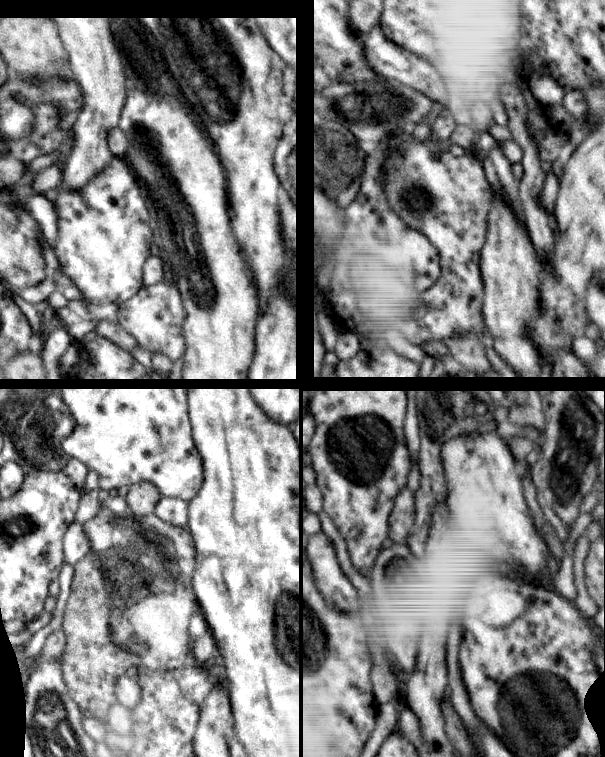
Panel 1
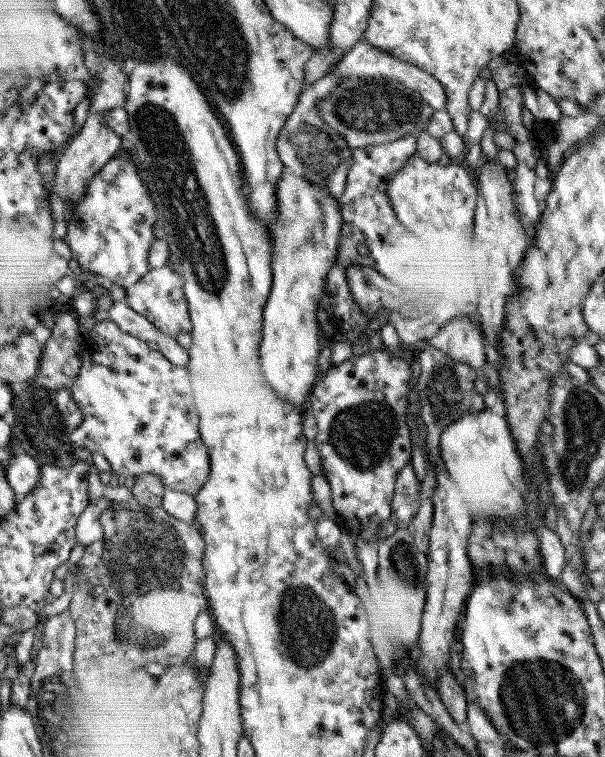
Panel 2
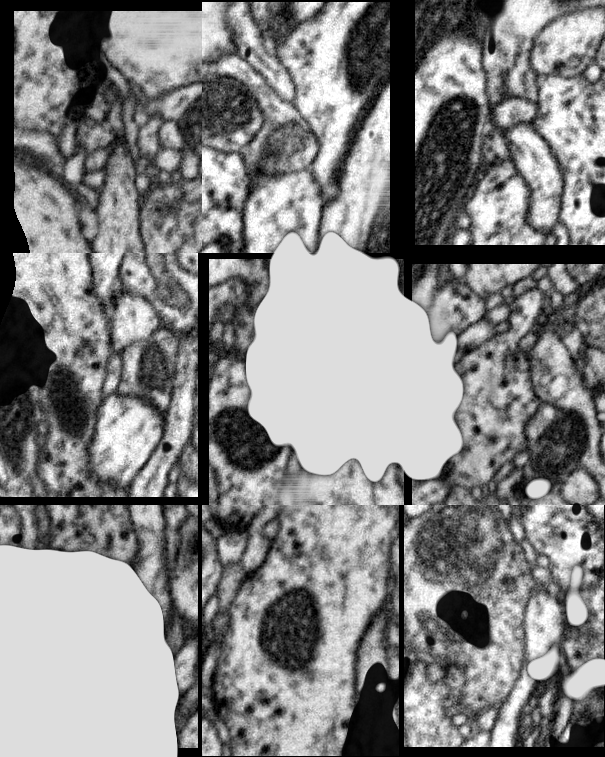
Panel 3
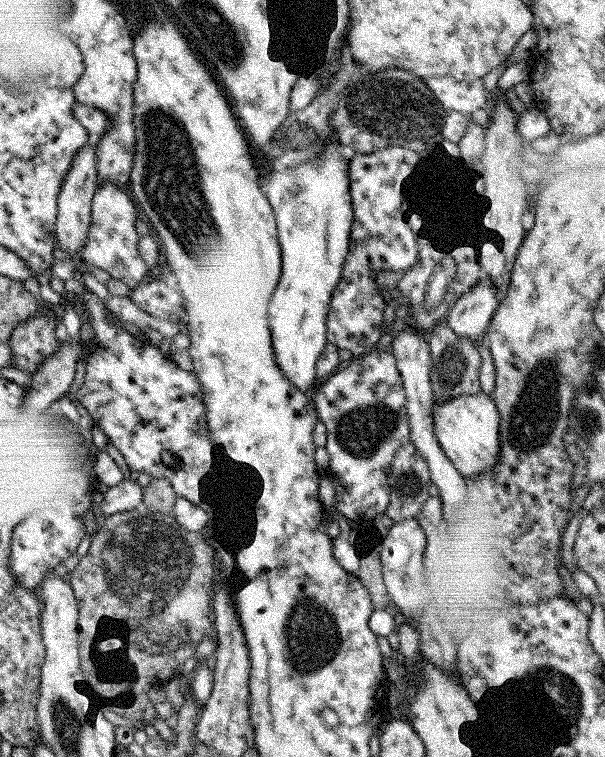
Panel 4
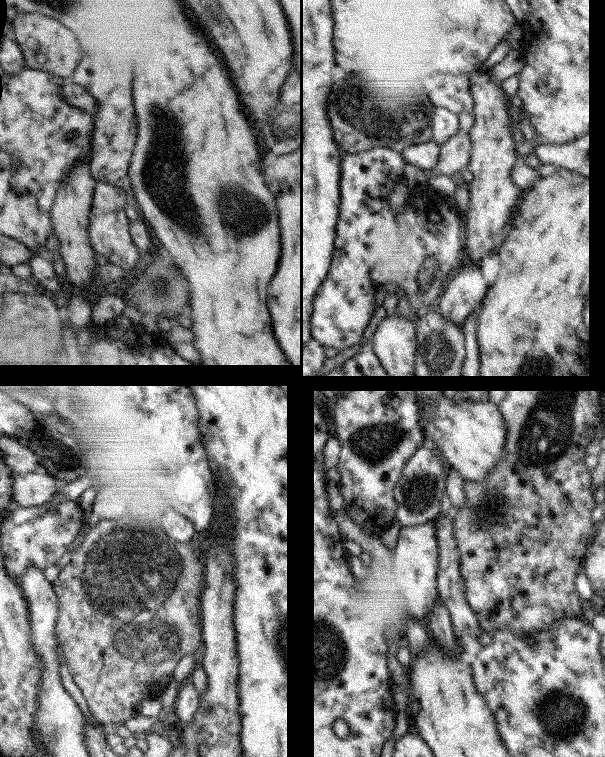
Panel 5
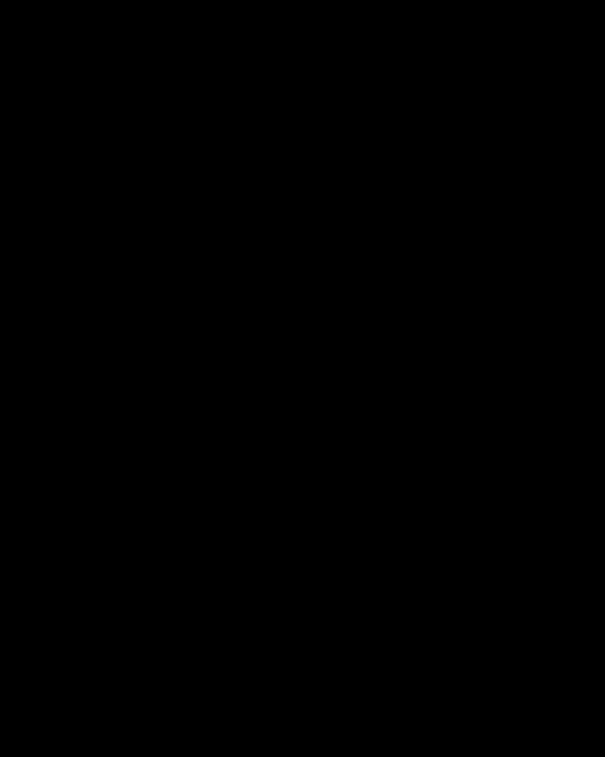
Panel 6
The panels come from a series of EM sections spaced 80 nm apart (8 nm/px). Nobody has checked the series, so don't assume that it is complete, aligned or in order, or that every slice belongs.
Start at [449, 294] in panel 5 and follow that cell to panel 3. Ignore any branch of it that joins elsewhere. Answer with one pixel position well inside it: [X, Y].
[133, 319]

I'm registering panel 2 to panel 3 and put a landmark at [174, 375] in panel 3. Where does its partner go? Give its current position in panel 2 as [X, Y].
[426, 383]

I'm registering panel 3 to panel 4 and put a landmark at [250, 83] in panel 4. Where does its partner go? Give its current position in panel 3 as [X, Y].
[340, 85]

